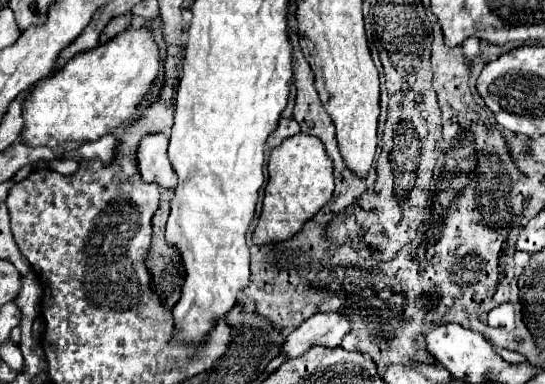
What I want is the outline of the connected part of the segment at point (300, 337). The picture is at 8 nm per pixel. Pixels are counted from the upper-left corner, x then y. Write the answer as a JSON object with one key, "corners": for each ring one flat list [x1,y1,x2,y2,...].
{"corners":[[337,313,313,315,285,337,279,355,285,355,287,359,295,359,315,345,335,347,341,343,341,339,349,329,351,329,349,321,345,321]]}

